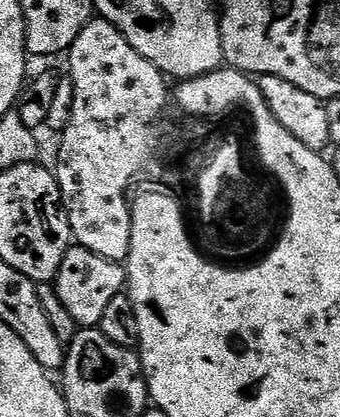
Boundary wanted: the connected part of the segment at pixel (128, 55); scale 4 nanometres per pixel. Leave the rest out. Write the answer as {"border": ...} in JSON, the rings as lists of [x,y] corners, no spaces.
{"border":[[[100,18],[90,20],[88,26],[79,34],[79,38],[75,38],[75,42],[69,47],[67,59],[69,59],[69,68],[73,71],[71,79],[74,84],[74,104],[70,112],[70,122],[59,136],[61,138],[61,149],[57,152],[55,175],[61,191],[61,201],[65,207],[67,222],[71,222],[73,239],[80,247],[91,250],[91,254],[99,254],[108,260],[125,262],[128,261],[129,251],[131,250],[131,214],[133,213],[131,196],[128,196],[125,191],[134,183],[133,168],[137,168],[137,164],[141,164],[145,124],[149,124],[149,120],[153,120],[153,116],[157,116],[157,112],[161,112],[161,104],[171,104],[171,88],[169,92],[168,86],[165,85],[167,83],[165,73],[158,70],[151,62],[147,62],[147,58],[143,58],[143,54],[139,54],[139,50],[135,50],[135,46],[131,46],[123,33],[109,20]]]}

